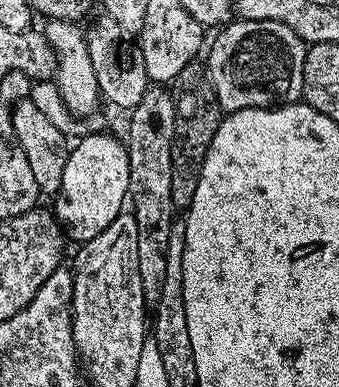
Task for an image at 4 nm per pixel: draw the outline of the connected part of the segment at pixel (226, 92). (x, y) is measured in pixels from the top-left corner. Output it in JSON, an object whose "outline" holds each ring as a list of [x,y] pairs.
{"outline":[[[232,19],[218,30],[211,54],[205,57],[205,73],[217,95],[217,103],[224,114],[242,109],[266,109],[271,106],[294,105],[303,95],[305,55],[309,45],[302,41],[285,22],[246,21]]]}

